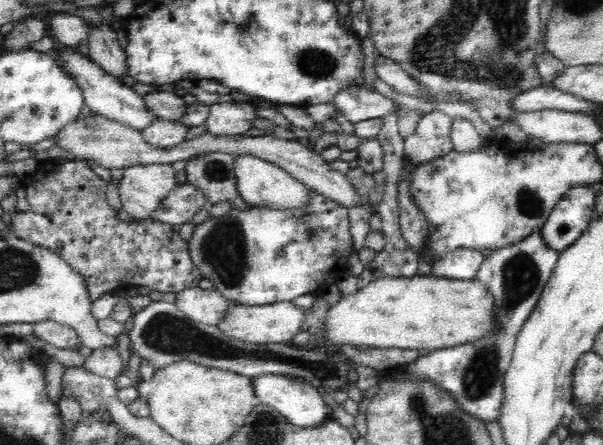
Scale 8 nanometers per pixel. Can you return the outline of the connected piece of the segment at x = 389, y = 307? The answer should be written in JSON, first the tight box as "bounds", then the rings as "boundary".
{"bounds":[324,275,493,350],"boundary":[[[428,275],[414,277],[380,277],[350,295],[342,295],[326,317],[324,337],[336,345],[368,346],[369,348],[400,348],[438,350],[456,347],[487,334],[493,328],[493,299],[480,282],[446,279]]]}

